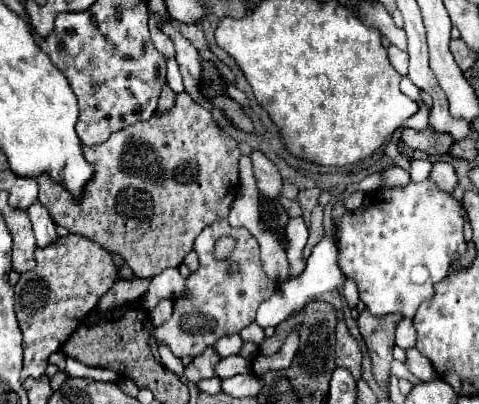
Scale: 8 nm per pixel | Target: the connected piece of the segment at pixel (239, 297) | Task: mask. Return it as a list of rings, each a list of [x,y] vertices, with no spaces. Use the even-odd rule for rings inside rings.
[[[216,220],[216,224],[206,226],[194,242],[194,252],[200,256],[200,268],[186,280],[186,294],[174,300],[174,312],[170,320],[154,328],[152,332],[154,340],[168,344],[172,354],[178,358],[196,358],[208,346],[214,346],[214,342],[222,336],[240,334],[242,328],[254,322],[258,304],[262,300],[268,300],[276,288],[276,282],[270,280],[262,270],[258,240],[246,228],[230,226],[228,220]],[[224,234],[234,236],[238,244],[230,260],[220,262],[214,260],[212,250],[214,240]],[[230,264],[238,264],[238,270],[234,274],[228,272]]]

